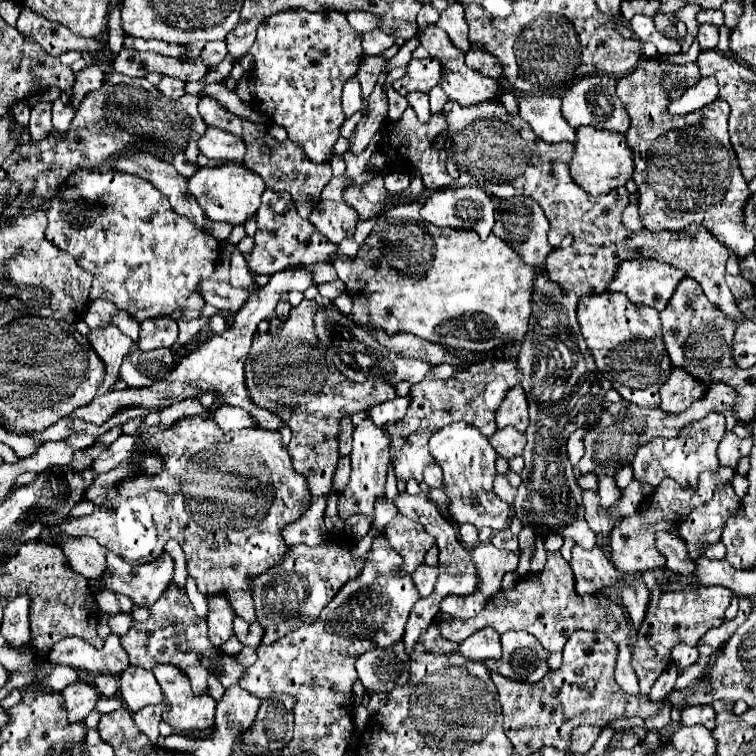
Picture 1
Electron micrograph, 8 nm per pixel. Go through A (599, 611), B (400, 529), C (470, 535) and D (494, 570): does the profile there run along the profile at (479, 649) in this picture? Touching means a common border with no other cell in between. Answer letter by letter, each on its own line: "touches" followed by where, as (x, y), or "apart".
A: touches (489, 627)
B: apart
C: apart
D: apart

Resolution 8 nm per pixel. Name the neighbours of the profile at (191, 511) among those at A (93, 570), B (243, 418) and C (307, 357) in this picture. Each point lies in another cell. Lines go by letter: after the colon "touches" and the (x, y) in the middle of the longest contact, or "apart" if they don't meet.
A: touches (85, 536)
B: touches (229, 430)
C: touches (299, 472)

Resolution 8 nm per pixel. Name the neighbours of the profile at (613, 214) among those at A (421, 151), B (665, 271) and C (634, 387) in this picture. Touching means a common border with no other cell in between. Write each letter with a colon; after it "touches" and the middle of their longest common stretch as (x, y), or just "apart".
A: touches (446, 167)
B: touches (617, 268)
C: touches (592, 294)

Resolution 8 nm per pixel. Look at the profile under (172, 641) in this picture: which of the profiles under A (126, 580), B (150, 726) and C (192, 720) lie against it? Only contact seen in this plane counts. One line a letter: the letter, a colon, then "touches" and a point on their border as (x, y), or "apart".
A: touches (163, 592)
B: apart
C: touches (185, 675)

